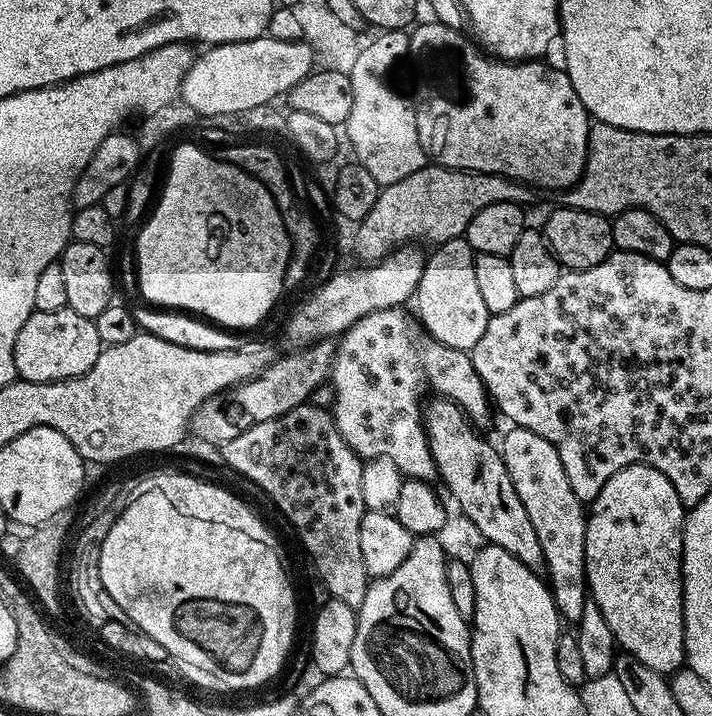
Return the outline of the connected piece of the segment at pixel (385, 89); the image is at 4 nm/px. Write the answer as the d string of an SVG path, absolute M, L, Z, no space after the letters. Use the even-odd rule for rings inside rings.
M404 30L381 31L372 41L368 40L363 45L361 53L355 59L352 72L348 74L350 87L354 90L354 107L350 110L346 125L348 140L352 143L353 154L356 155L355 163L367 170L377 186L402 182L402 178L410 178L410 174L414 174L426 164L424 147L418 138L415 107L410 106L409 97L407 100L392 81L392 75L395 74L400 60L408 60L408 38L409 33Z

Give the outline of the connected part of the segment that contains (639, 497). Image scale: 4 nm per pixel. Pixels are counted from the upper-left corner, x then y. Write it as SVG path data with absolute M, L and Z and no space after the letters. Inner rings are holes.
M631 464L618 474L614 474L602 486L598 498L591 501L590 511L586 519L586 554L584 555L584 575L586 577L586 588L590 593L590 599L596 603L598 610L602 610L602 618L606 618L606 626L614 634L617 645L627 655L633 656L642 666L650 666L650 670L661 674L671 674L685 667L686 657L684 655L684 573L682 571L682 561L684 559L684 518L686 515L686 505L678 498L678 490L658 470L654 470L645 464Z

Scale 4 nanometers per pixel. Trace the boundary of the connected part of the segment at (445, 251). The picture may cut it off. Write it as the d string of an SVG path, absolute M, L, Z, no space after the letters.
M457 238L431 249L424 261L422 278L416 287L414 305L419 323L438 342L454 346L454 350L471 353L473 346L482 338L488 325L490 313L482 303L482 297L476 285L474 262L477 253L473 252L467 239Z

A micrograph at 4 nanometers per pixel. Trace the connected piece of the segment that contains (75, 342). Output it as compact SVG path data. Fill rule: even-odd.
M70 307L35 311L30 318L26 318L26 326L18 330L18 338L14 342L16 375L21 380L43 384L74 379L75 376L86 374L94 366L101 349L95 320L86 319Z

